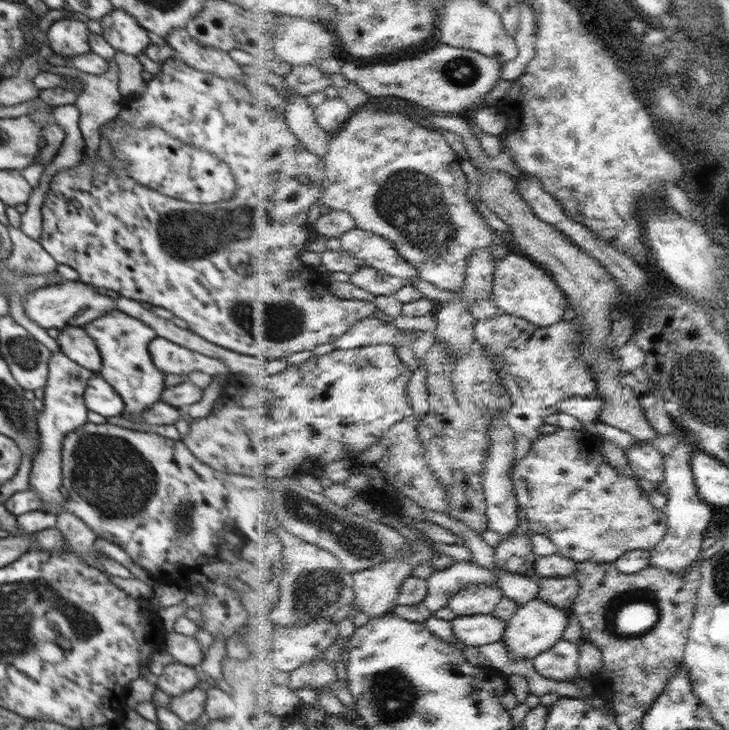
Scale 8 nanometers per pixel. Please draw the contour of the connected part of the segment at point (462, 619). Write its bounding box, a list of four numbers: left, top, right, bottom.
[454,613,508,646]

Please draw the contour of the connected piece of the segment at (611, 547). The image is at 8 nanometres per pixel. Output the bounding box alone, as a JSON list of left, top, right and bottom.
[512,429,669,563]

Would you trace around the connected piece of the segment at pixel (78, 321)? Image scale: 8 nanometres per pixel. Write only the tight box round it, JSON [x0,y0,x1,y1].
[23,281,118,329]

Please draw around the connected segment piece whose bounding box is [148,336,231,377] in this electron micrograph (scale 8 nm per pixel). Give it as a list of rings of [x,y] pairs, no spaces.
[[[154,337],[148,350],[154,366],[165,374],[175,373],[185,377],[196,370],[209,375],[231,373],[230,368],[217,358],[210,358],[164,337]]]

